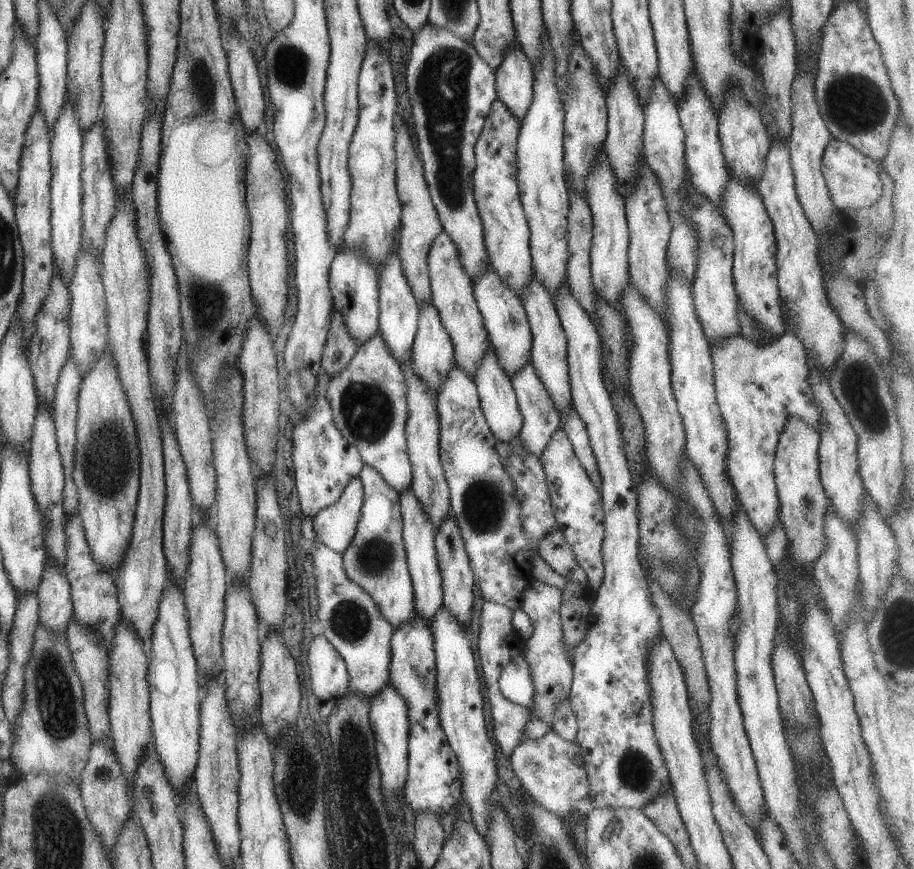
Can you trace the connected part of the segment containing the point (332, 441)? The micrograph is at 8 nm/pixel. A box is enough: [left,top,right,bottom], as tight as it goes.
[291,391,364,517]

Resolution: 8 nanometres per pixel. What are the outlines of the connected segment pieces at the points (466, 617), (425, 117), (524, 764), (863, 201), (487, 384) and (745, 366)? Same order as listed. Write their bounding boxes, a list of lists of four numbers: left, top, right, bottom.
[[434,514,474,628],[405,23,496,280],[509,730,589,818],[820,138,882,214],[472,346,522,443],[710,331,819,540]]

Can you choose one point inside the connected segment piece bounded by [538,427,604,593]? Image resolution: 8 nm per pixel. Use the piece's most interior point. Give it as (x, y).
(577, 505)

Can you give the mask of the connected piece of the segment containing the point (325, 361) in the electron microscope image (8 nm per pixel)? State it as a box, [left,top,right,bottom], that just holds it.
[320,308,358,377]

